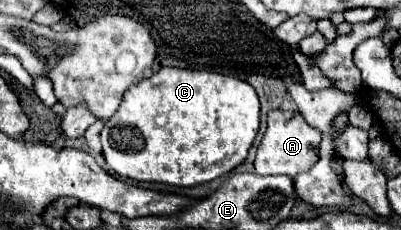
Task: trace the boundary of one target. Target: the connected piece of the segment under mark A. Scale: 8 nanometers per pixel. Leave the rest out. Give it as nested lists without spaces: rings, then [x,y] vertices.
[[[281,108],[271,110],[267,116],[267,132],[257,148],[255,174],[259,176],[285,174],[293,178],[299,172],[307,172],[319,160],[319,144],[321,144],[321,132],[309,126],[299,112]]]

